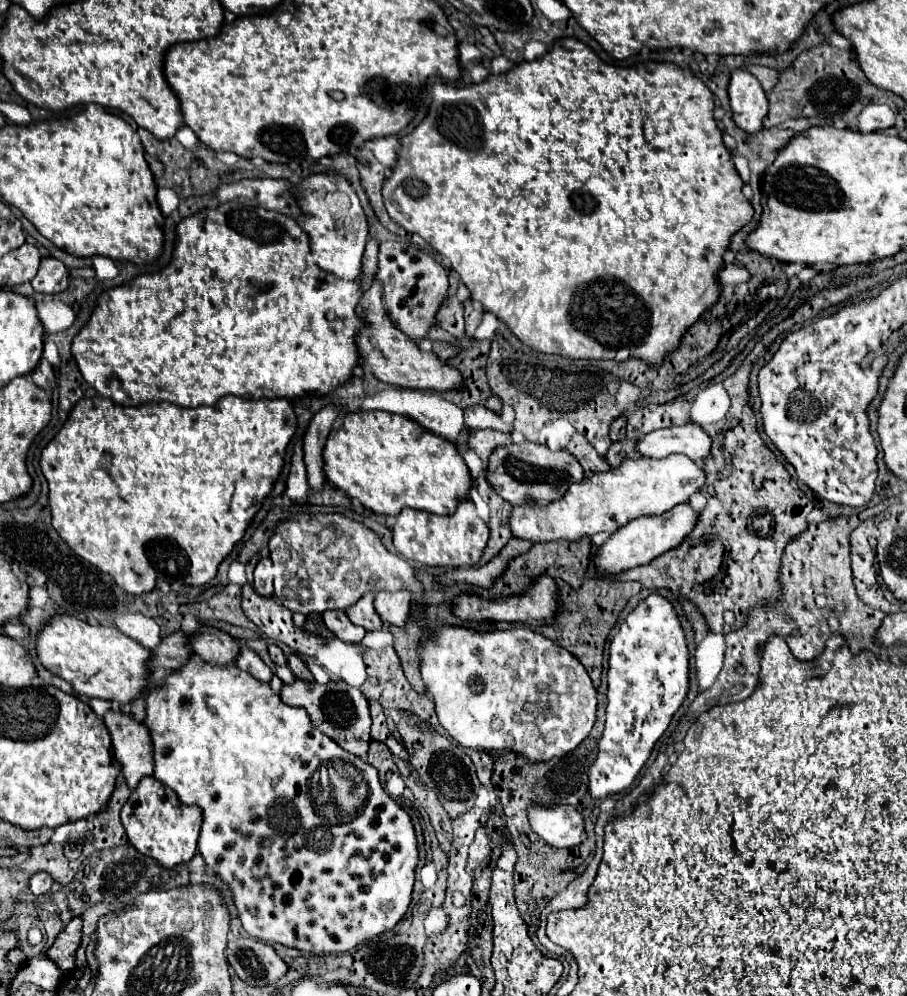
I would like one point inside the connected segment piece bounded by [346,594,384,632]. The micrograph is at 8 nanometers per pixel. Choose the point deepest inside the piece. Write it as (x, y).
(363, 614)

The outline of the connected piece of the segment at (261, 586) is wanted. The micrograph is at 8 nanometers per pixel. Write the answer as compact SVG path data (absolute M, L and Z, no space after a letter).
M262 558L258 562L258 566L254 568L254 590L262 596L272 596L274 588L272 588L272 560L270 558Z

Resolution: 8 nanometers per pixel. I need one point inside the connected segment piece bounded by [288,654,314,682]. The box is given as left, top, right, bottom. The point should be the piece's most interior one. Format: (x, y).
(300, 670)

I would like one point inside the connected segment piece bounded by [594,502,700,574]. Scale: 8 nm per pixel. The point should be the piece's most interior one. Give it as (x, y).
(640, 541)

